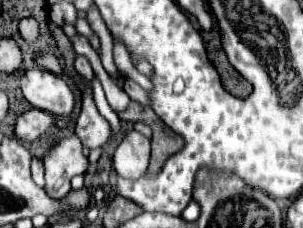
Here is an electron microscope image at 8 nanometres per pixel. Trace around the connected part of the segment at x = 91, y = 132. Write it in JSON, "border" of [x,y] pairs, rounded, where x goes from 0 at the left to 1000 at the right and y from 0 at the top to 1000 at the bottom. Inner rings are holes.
{"border":[[[267,342],[267,360],[274,360],[274,465],[267,465],[254,553],[248,553],[248,588],[274,640],[333,649],[360,614],[366,561],[360,561],[353,526],[314,474],[300,360],[287,342]]]}

